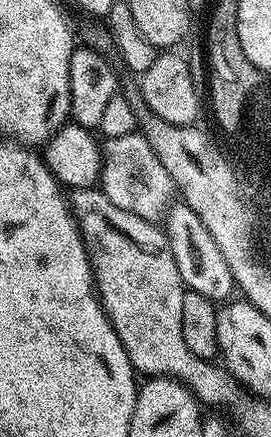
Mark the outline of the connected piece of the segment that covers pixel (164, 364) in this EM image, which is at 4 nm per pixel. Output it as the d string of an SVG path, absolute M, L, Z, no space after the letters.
M100 188L92 189L75 189L68 194L67 200L73 210L73 218L77 220L77 226L81 232L81 238L85 244L85 250L89 256L89 262L93 268L93 281L97 284L97 296L101 299L101 306L105 309L105 314L109 317L111 327L115 327L115 335L119 335L119 343L123 343L123 351L127 351L127 359L131 359L134 370L138 374L150 377L172 377L173 380L186 385L193 396L197 398L202 406L221 405L233 397L233 387L235 380L228 370L220 364L214 363L212 360L195 355L191 351L191 347L187 347L187 343L183 343L183 323L181 316L183 315L183 295L187 291L183 279L179 275L179 267L175 267L175 255L171 255L171 247L169 240L166 239L164 232L154 222L147 219L139 219L139 215L131 215L131 211L123 211L123 207L115 207L115 203L111 203L111 199L107 199L107 195L101 192Z

